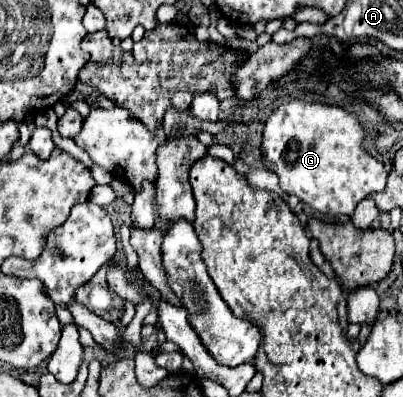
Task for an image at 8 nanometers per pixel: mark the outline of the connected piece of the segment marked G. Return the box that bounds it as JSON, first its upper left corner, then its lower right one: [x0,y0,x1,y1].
[262,99,386,217]

